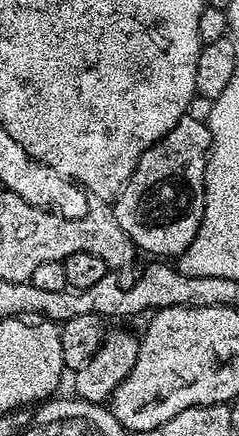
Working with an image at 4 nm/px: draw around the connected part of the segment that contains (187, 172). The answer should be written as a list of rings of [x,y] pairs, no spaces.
[[[186,114],[163,139],[152,144],[139,158],[136,170],[121,193],[112,201],[111,207],[119,226],[123,226],[123,230],[142,253],[150,252],[153,255],[150,257],[153,258],[179,258],[195,238],[203,218],[205,162],[211,145],[213,139],[208,123],[204,119],[196,120],[193,114]]]

